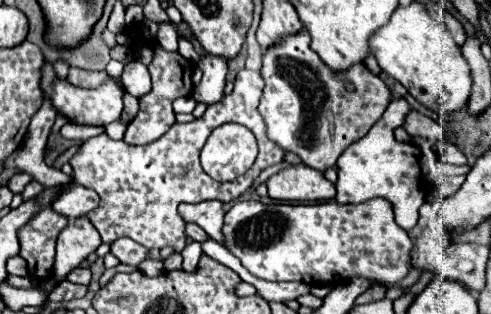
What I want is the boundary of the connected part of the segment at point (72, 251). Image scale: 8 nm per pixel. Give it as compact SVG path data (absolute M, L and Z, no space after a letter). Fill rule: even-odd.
M74 218L58 236L58 252L54 262L54 278L62 282L70 270L74 270L88 254L96 252L102 244L100 234L92 228L92 222L84 218Z

